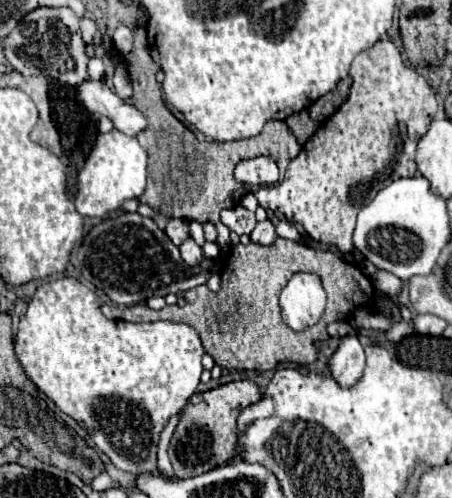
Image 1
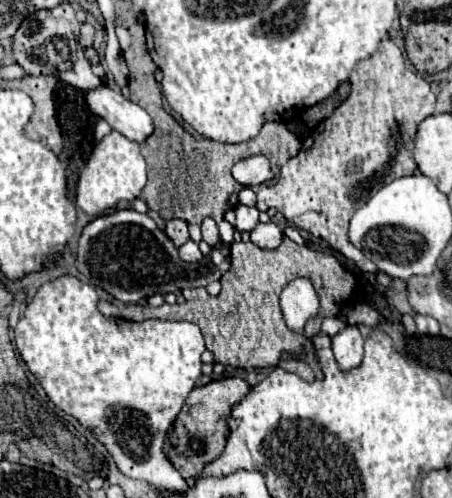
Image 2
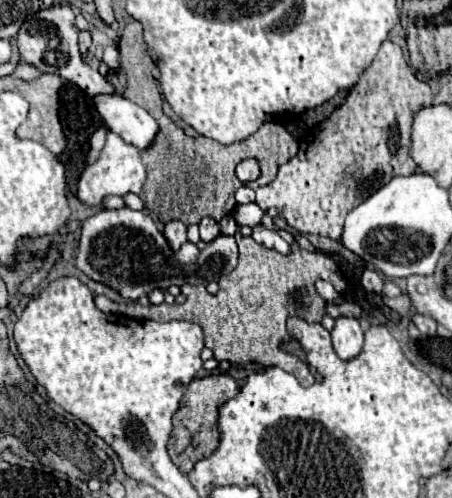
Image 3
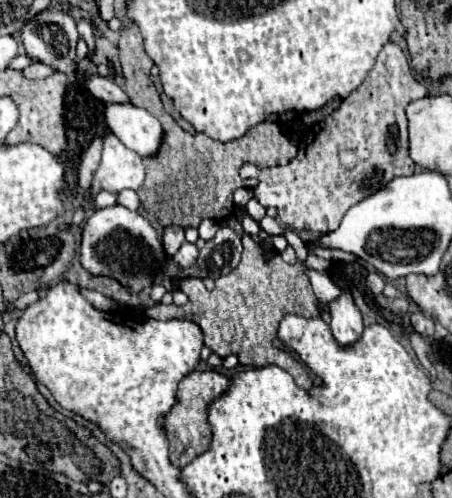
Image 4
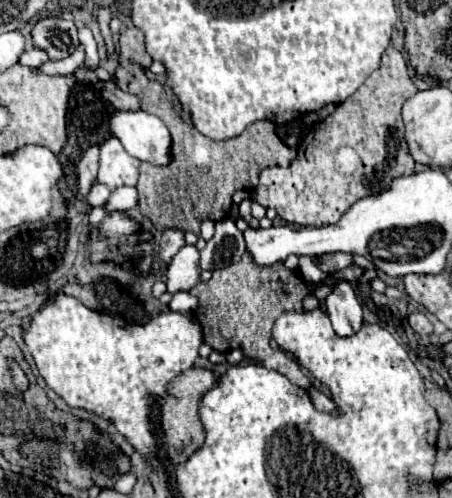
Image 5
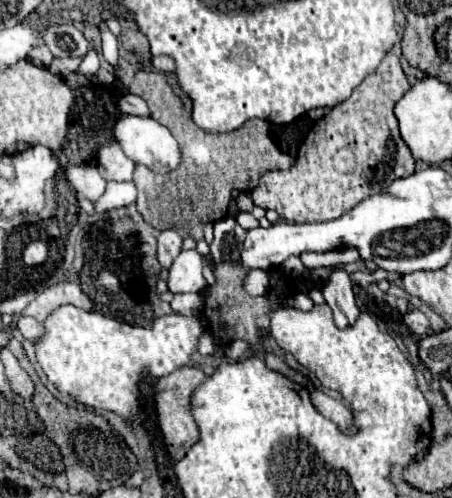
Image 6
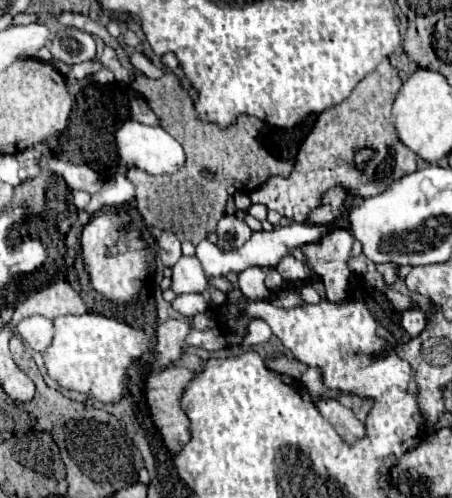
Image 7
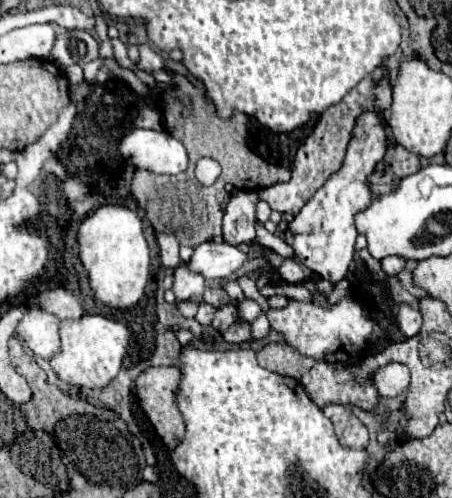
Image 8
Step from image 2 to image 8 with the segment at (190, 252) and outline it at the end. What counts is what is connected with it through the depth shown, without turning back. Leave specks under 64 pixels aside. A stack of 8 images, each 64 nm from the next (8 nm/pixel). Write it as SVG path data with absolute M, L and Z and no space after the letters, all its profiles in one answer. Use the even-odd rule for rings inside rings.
M182 262L174 268L174 286L172 286L176 300L194 300L202 302L204 292L204 276L190 272L188 262Z

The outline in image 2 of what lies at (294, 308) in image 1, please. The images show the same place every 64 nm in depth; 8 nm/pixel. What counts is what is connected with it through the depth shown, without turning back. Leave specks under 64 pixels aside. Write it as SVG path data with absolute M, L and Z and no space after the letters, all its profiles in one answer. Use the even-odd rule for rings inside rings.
M298 276L280 294L280 308L290 330L302 332L306 324L306 310L312 310L312 300L320 300L314 284Z

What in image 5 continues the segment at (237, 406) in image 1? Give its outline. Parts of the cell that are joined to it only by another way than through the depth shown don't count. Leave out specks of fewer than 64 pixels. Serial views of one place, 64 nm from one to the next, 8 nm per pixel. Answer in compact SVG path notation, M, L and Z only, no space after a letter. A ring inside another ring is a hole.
M190 368L190 370L182 372L176 380L172 380L170 390L168 390L168 400L162 408L162 430L166 436L168 458L172 460L172 464L186 462L196 450L202 448L206 432L200 422L198 408L200 408L202 396L210 388L216 388L216 386L218 386L218 376L214 376L210 370L204 370L204 368Z

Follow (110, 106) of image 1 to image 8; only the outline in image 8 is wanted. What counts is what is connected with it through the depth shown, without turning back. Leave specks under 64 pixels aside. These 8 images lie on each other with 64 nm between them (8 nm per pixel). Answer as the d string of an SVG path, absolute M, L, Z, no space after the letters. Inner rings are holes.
M130 128L120 140L120 154L134 168L154 174L180 174L188 166L182 142L166 130Z

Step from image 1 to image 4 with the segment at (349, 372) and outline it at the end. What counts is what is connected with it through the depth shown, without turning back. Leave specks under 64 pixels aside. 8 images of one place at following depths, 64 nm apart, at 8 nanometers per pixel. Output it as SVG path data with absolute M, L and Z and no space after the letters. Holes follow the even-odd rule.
M342 292L338 300L330 302L330 316L332 316L332 322L330 322L332 334L342 348L352 346L360 340L362 330L364 330L362 316L350 292Z

